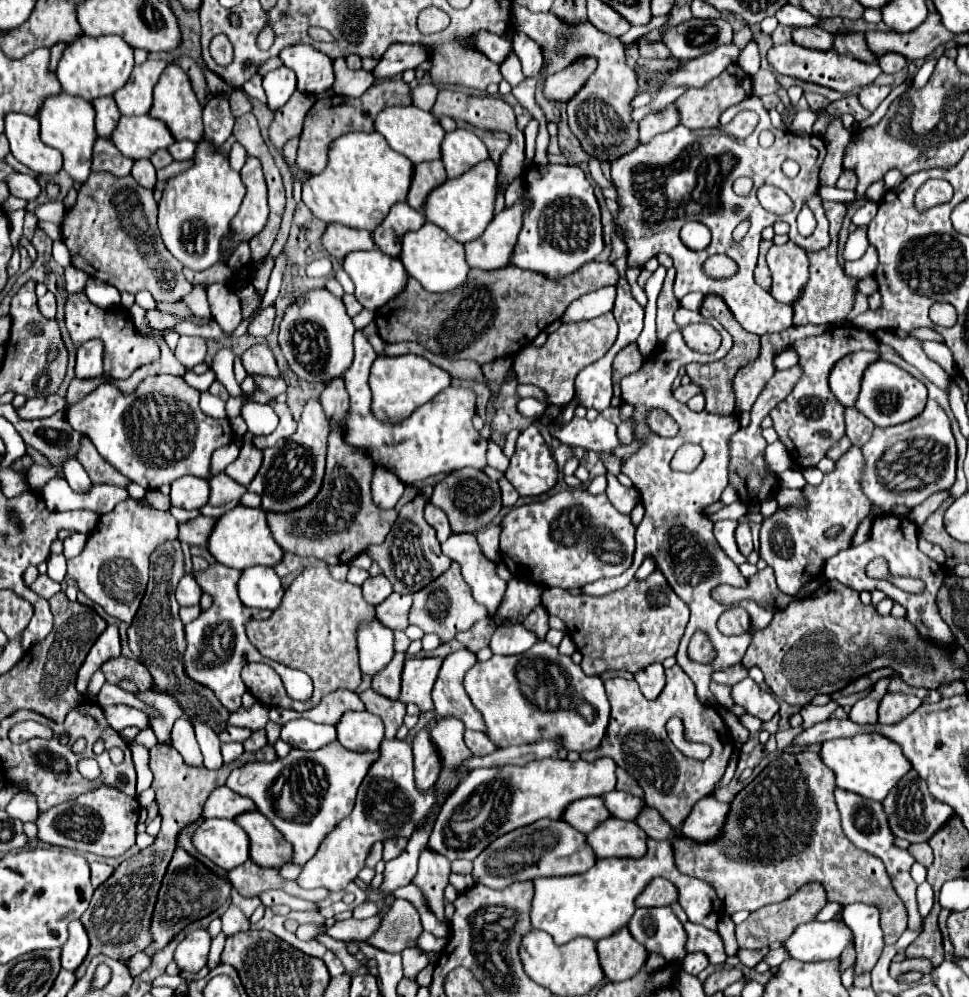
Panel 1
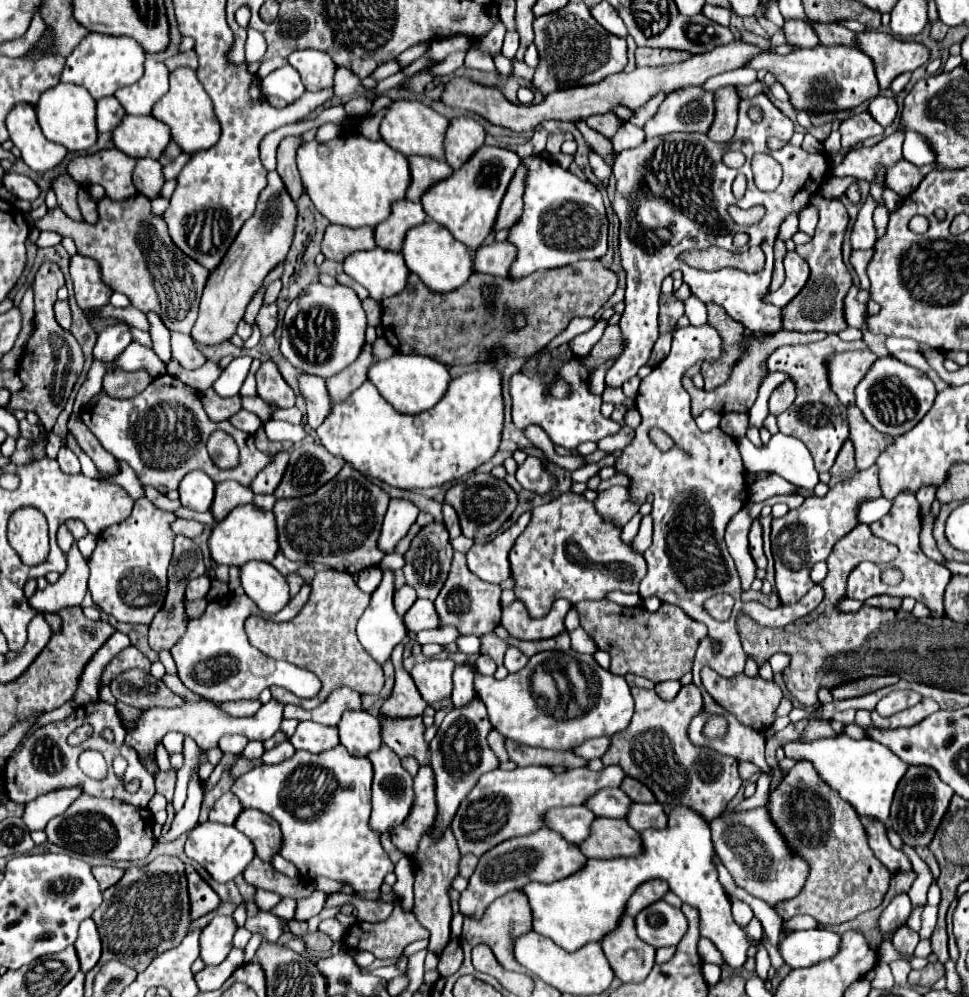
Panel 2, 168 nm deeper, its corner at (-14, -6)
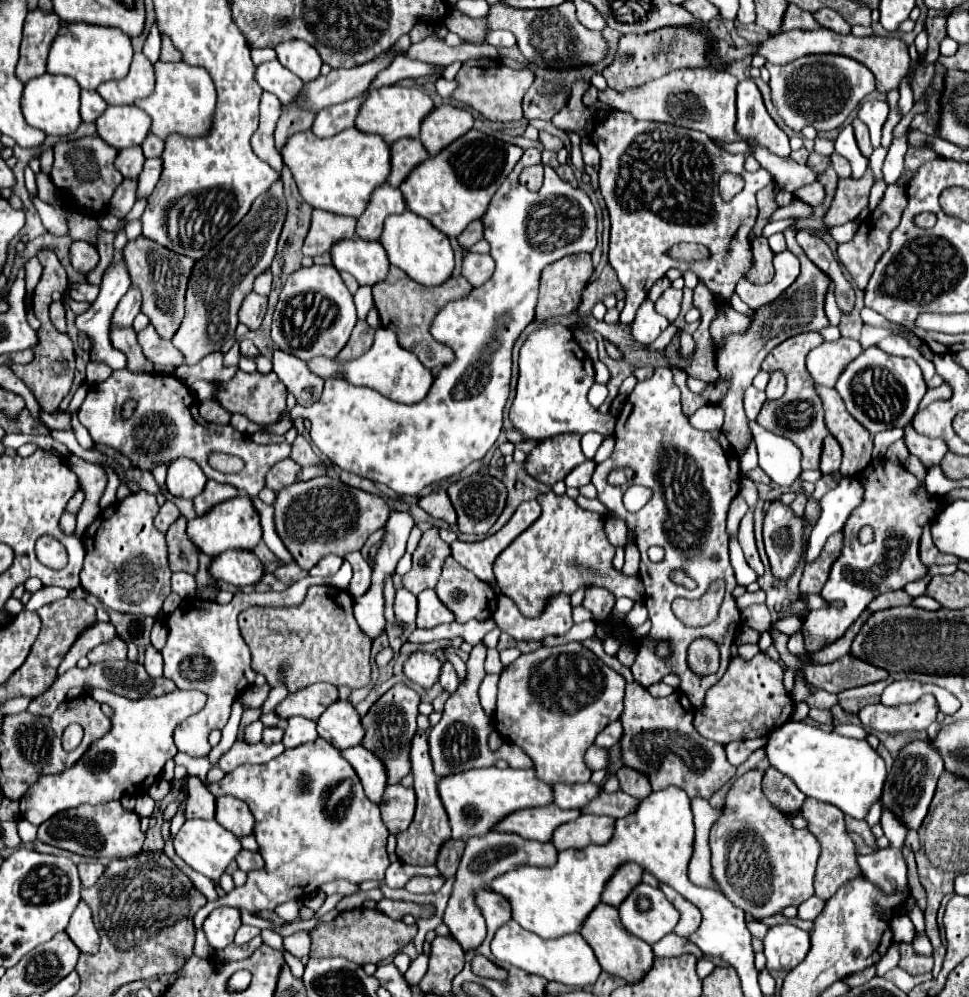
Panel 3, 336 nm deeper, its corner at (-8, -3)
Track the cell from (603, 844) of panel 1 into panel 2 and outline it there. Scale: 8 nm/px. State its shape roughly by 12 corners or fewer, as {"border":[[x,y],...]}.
{"border":[[599,818],[581,842],[587,858],[643,854],[625,820]]}

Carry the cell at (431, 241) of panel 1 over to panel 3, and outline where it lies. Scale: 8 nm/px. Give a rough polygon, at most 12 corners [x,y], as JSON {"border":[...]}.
{"border":[[389,215],[379,243],[413,281],[441,285],[453,249],[427,219]]}

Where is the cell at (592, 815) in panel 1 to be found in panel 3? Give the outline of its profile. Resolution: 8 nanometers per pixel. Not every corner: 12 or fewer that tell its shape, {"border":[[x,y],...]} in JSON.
{"border":[[557,805],[509,813],[497,831],[549,841],[581,811]]}

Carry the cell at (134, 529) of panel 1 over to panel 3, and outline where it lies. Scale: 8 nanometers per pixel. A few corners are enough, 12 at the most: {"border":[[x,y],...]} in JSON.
{"border":[[155,495],[101,511],[81,585],[117,613],[155,617],[171,593]]}

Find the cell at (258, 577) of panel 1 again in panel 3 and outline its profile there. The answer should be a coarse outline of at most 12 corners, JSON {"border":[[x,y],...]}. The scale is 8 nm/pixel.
{"border":[[253,551],[213,557],[215,581],[245,587],[261,581],[263,563]]}

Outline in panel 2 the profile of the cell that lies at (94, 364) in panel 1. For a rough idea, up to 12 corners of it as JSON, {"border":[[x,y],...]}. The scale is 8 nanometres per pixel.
{"border":[[127,324],[101,330],[93,358],[113,366],[131,344]]}

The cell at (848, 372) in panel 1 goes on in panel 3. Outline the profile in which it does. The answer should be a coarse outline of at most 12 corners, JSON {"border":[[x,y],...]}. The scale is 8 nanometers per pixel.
{"border":[[837,339],[809,351],[815,383],[833,387],[861,353],[859,341]]}

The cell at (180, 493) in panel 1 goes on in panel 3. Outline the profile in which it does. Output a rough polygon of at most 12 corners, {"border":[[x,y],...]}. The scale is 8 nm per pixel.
{"border":[[195,461],[169,465],[165,485],[171,495],[193,499],[207,477]]}

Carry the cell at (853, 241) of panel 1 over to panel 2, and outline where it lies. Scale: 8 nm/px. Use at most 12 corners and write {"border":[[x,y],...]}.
{"border":[[875,208],[877,240],[887,232],[889,210]]}

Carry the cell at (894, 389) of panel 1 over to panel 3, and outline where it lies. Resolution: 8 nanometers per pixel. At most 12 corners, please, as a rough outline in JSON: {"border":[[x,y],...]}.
{"border":[[879,347],[835,391],[869,433],[905,427],[927,391],[913,359]]}

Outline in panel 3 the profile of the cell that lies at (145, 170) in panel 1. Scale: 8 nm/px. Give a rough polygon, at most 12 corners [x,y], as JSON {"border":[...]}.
{"border":[[139,145],[117,153],[115,167],[137,179],[145,157]]}

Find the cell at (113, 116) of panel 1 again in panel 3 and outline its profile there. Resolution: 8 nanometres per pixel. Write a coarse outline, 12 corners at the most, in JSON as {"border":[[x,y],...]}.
{"border":[[81,91],[81,121],[91,123],[107,109],[97,91]]}

